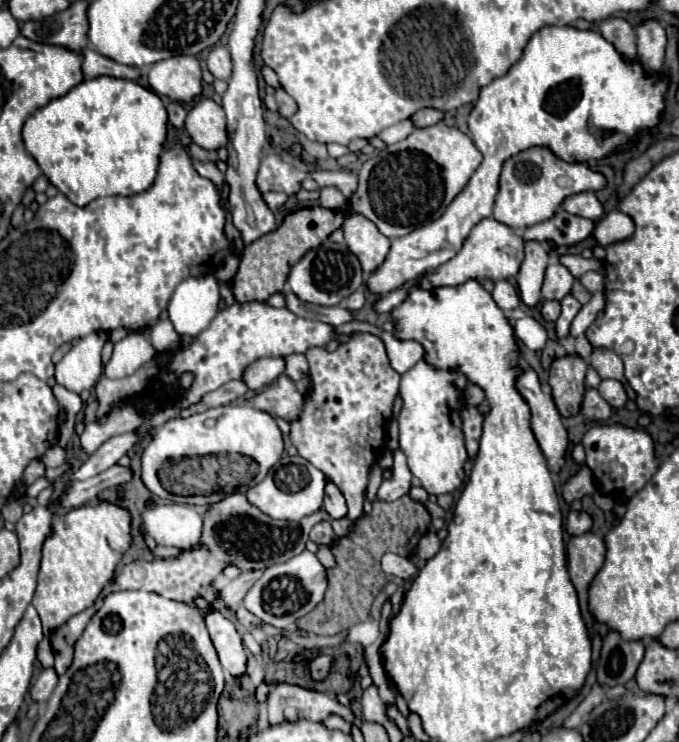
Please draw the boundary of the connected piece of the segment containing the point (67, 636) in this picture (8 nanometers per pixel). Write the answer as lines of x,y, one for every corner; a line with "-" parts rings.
77,614
67,624
57,628
51,636
51,644
53,644
53,652
55,652
55,672
59,676
69,668
69,664
73,660
73,642
81,636
81,630
83,630
81,614

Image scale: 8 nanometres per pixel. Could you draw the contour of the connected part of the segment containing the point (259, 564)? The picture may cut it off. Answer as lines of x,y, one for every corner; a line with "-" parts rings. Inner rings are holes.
231,494
223,502
209,506
209,510
205,512
199,550
183,552
177,558
165,560
135,560
121,568
121,574
115,576
113,584
115,590
149,590
179,602
193,602
193,598
197,596
207,596
213,578
221,574
223,566
227,564
235,564
241,570
263,570
273,564
285,562
295,554
301,554
309,540
309,530
319,520
321,514
313,514
311,518
303,518
299,522
273,520
257,506
249,504
245,494

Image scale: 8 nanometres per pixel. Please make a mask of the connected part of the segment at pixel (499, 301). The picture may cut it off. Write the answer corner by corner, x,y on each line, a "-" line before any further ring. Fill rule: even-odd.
501,280
501,282
495,282
495,290
493,290
493,300
495,304
503,310
503,312
509,312
513,308
519,306
519,294
517,290
513,288
511,282
507,280

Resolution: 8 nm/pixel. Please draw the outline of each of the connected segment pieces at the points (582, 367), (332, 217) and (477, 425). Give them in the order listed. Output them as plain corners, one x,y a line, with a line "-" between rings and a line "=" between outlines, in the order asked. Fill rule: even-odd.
571,354
557,358
549,370
549,386
553,388
553,400
561,416
577,416
585,394
587,364
581,356
=
323,206
315,208
303,208
297,212
291,212
285,216
283,224
259,240
251,242
241,256
239,272
235,274
231,282
231,290
237,302
265,302
271,294
281,292
287,280
287,274
291,266
301,260
305,252
311,248
317,248
335,228
341,228
343,224
343,212
341,210
329,210
=
465,406
461,412
461,418
463,418
463,434
465,434
467,454
469,454
469,460
473,462
479,452
479,440
481,440
485,416
477,410
477,406

